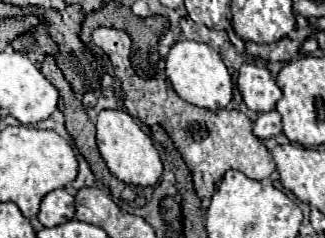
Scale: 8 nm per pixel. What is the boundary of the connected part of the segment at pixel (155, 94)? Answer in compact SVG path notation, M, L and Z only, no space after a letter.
M97 28L93 32L93 42L97 46L103 48L103 52L109 56L109 60L113 62L113 68L115 68L115 76L121 80L121 88L125 92L125 108L131 116L137 116L143 124L161 124L165 128L165 132L171 136L175 148L179 150L179 154L183 156L187 168L191 170L191 178L193 178L193 186L195 186L195 192L197 196L201 198L201 204L207 208L209 206L209 200L217 188L217 182L221 180L221 176L227 172L227 170L239 170L243 172L245 176L253 178L253 180L263 180L263 178L269 178L271 172L275 170L275 162L269 154L269 150L263 146L263 142L253 134L251 130L251 120L239 112L239 110L217 110L217 112L211 112L207 108L199 108L199 106L193 106L185 100L181 100L177 96L177 92L173 90L171 82L169 80L143 80L135 74L135 70L131 68L130 54L131 54L131 39L123 30L115 30L115 28Z

